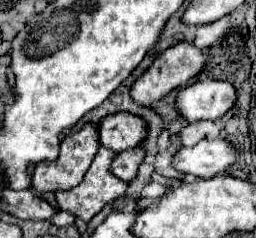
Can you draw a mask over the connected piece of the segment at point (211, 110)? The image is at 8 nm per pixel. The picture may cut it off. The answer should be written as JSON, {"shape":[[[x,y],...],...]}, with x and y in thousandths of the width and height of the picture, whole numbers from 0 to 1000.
{"shape":[[[777,336],[691,403],[691,462],[738,513],[855,504],[879,487],[926,420],[926,378],[902,345],[871,336]]]}

